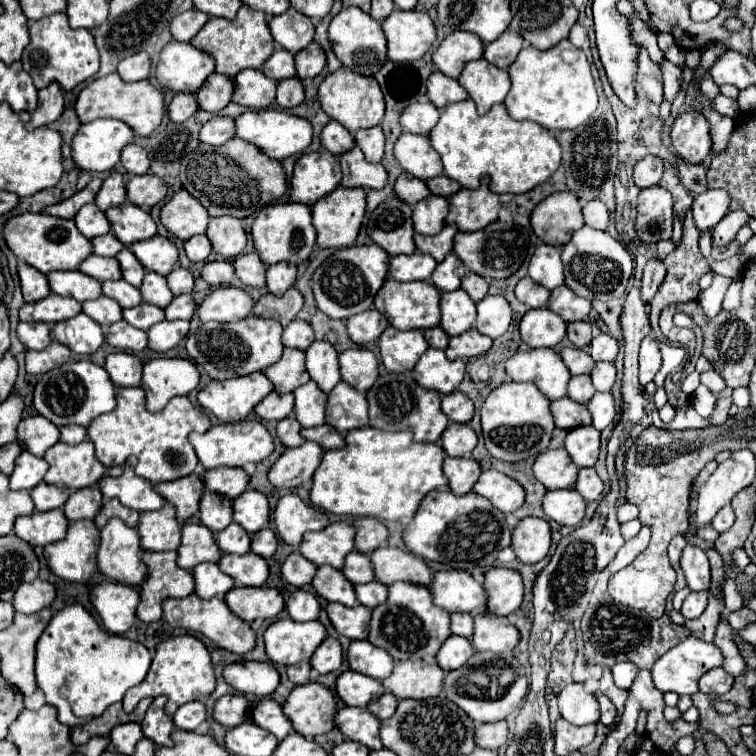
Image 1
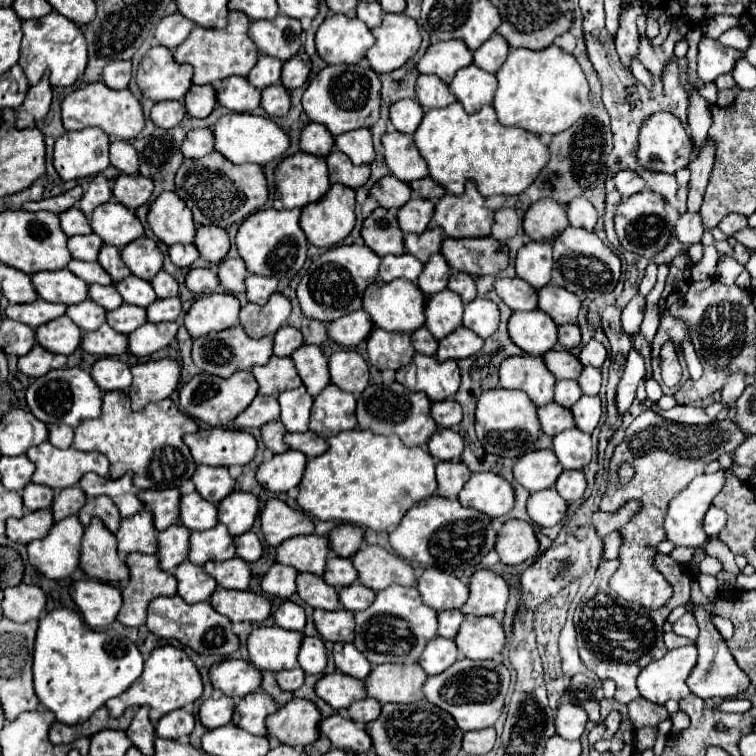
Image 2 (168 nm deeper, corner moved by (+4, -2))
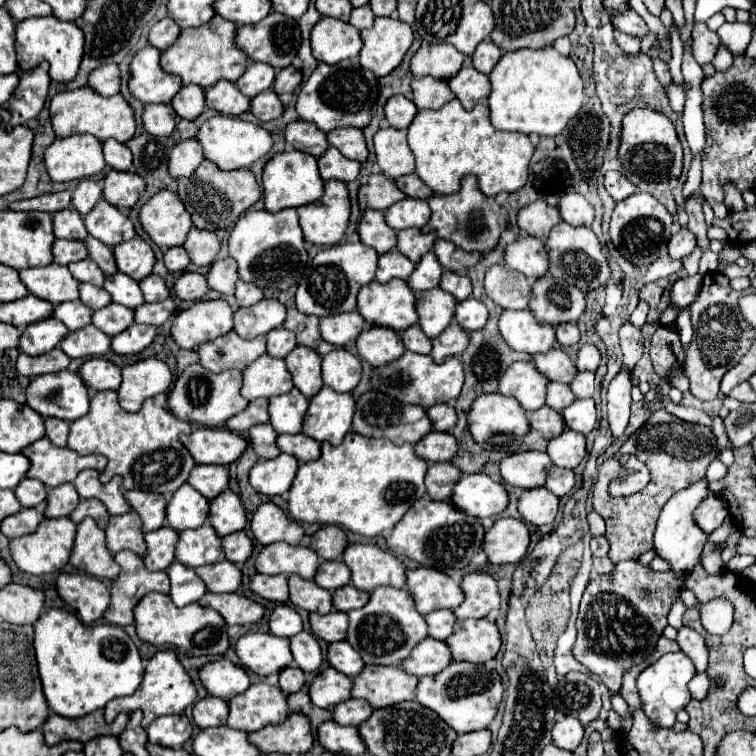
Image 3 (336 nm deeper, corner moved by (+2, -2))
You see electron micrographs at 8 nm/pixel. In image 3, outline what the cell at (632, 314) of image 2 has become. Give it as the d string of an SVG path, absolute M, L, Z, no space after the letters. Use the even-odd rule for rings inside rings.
M625 321L619 329L619 339L621 339L621 349L623 349L623 365L625 365L625 369L631 371L643 355L641 329L631 325L631 321Z

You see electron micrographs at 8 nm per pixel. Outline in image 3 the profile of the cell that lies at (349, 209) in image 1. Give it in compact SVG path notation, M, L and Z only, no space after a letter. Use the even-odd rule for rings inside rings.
M327 181L325 195L297 209L305 241L315 245L337 245L347 231L351 201L343 181Z

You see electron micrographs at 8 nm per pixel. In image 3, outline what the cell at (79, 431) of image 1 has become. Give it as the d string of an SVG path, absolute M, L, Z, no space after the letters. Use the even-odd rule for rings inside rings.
M47 417L45 419L45 429L47 429L47 437L51 439L53 445L67 447L67 435L69 435L69 423L67 421Z

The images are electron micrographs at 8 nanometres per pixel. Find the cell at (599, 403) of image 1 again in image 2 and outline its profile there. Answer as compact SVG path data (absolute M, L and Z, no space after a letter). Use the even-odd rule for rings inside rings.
M583 395L573 407L571 407L573 419L575 419L575 427L585 431L585 433L593 433L593 429L599 423L601 417L601 401L599 397L589 397Z

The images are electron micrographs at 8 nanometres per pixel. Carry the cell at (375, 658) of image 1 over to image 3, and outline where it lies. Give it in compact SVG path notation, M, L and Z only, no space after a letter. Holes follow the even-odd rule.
M347 641L331 643L329 651L327 651L327 661L333 669L337 669L349 677L355 677L363 669L363 659L359 657L359 653L355 653L355 649L351 649L351 645Z

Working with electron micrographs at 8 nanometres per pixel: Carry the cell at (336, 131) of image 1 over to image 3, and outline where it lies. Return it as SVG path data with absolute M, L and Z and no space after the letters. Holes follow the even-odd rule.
M301 119L287 125L285 139L287 139L289 147L303 151L303 153L309 153L313 157L319 157L329 147L327 135L315 123L301 121Z

